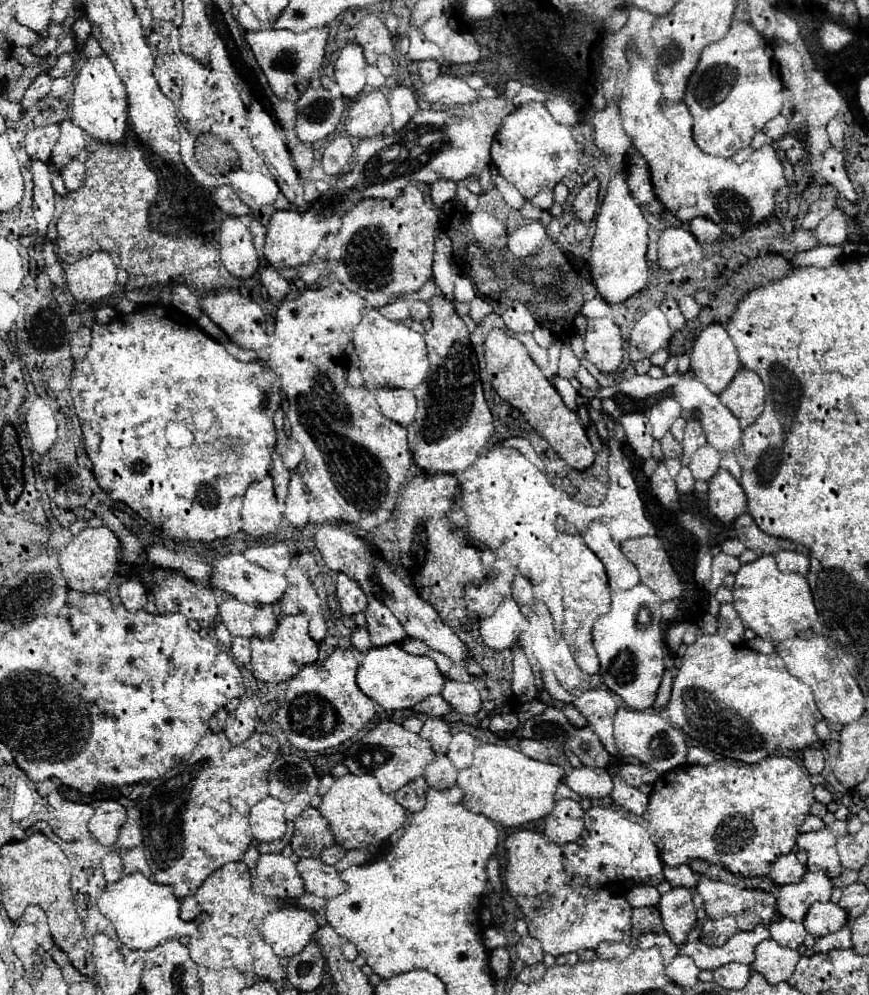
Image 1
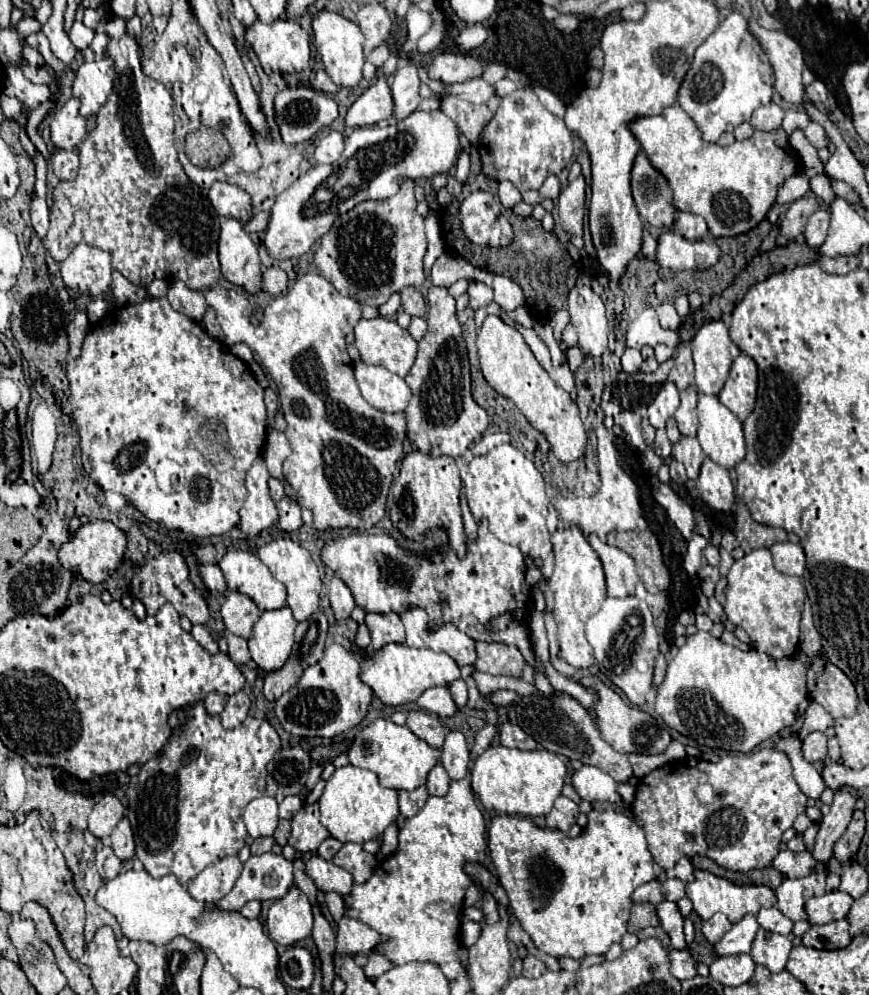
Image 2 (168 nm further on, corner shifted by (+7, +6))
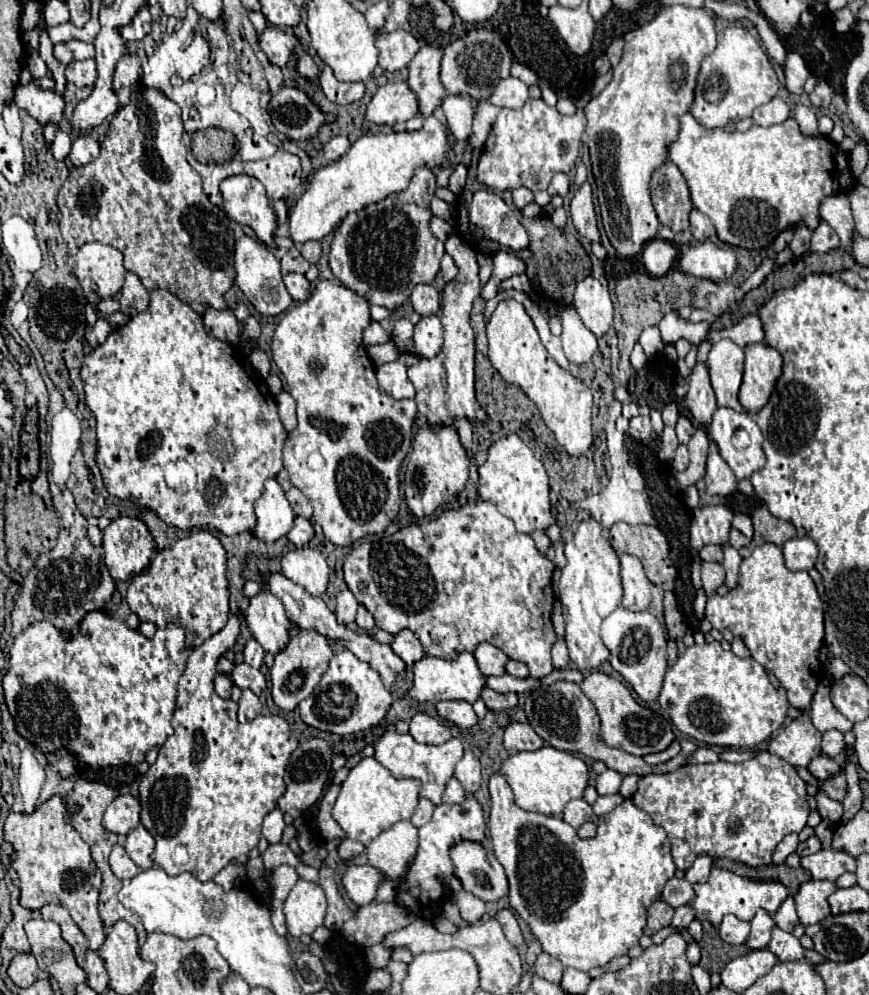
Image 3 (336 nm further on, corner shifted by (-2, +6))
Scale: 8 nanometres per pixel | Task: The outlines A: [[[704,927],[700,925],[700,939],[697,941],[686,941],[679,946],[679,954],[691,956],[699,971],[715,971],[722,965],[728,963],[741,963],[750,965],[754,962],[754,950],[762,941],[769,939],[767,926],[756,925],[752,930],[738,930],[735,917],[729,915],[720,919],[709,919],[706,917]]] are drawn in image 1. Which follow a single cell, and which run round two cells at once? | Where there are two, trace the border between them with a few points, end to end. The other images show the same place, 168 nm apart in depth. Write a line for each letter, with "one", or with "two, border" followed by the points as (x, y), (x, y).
A: two, border (737, 930), (719, 945), (708, 945), (699, 941)

